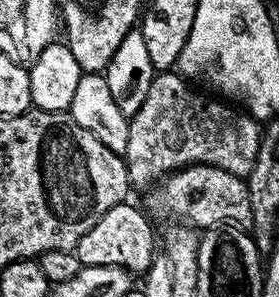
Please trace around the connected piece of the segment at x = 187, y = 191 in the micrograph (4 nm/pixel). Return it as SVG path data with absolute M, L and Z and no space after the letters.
M185 166L182 170L165 175L163 181L150 190L153 191L146 196L144 205L154 219L169 218L165 220L190 228L252 227L251 196L247 196L245 178L218 166Z

